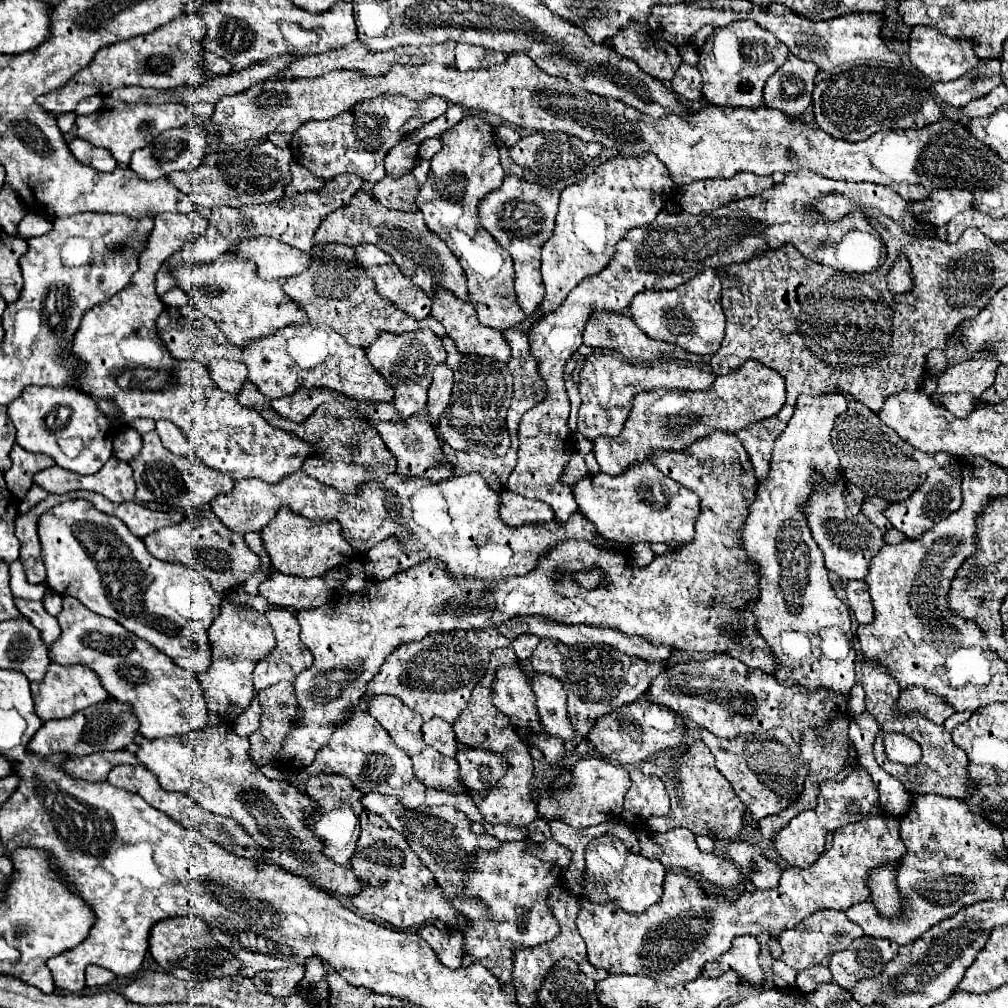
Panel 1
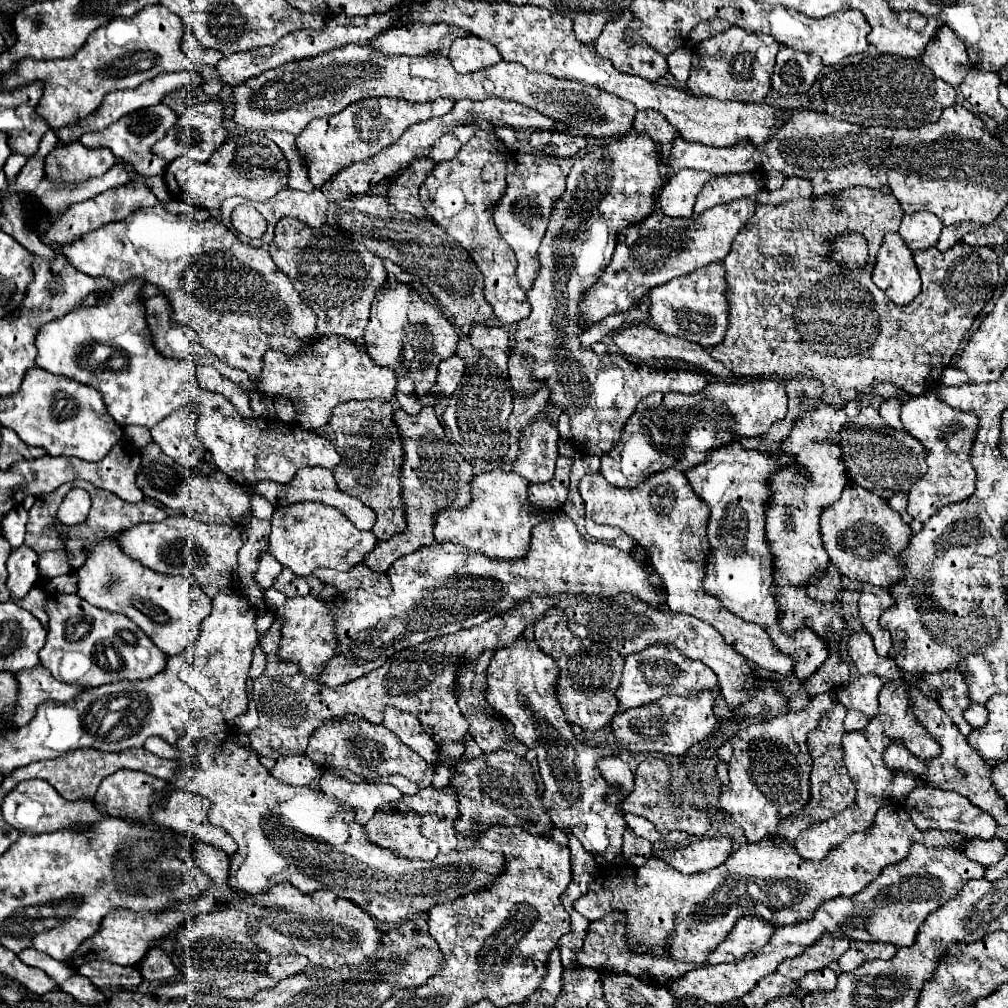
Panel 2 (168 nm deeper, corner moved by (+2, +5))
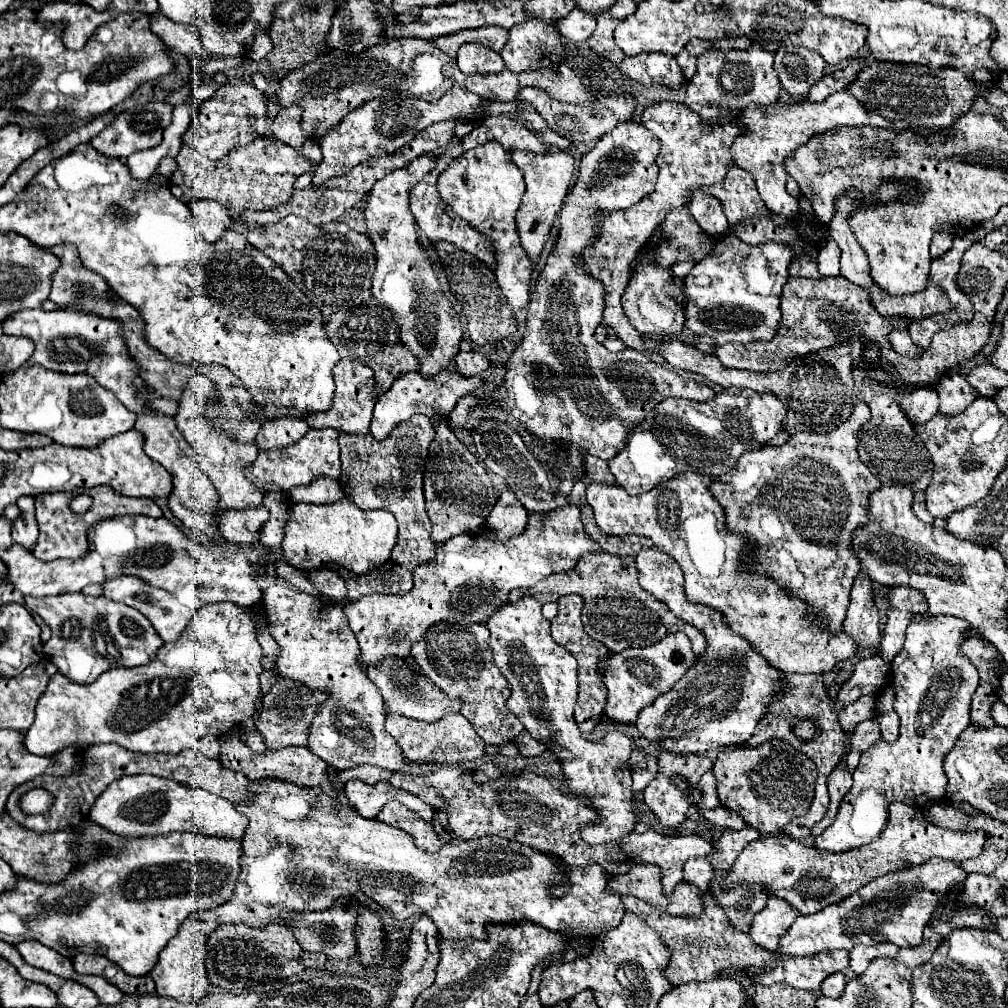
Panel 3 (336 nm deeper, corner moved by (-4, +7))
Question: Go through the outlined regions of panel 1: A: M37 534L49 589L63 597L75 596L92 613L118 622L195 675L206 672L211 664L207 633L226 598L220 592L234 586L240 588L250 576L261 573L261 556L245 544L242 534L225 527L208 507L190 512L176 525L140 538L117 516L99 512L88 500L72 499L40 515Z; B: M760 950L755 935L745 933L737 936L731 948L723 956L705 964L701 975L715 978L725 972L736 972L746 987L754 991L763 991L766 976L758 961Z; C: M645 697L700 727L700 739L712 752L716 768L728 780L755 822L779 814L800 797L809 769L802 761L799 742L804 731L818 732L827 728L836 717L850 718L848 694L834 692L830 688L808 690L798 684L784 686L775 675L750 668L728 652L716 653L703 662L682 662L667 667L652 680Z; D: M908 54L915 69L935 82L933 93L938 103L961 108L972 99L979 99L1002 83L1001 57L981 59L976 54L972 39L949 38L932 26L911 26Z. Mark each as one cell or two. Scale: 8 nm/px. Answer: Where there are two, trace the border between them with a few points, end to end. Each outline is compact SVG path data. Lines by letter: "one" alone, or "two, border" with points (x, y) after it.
A: two, border (142, 538), (145, 547), (154, 556), (191, 567), (219, 592)
B: one
C: two, border (700, 727), (717, 737), (731, 739), (742, 733), (780, 726), (798, 740)
D: two, border (980, 58), (973, 68), (956, 79), (945, 82), (937, 81), (935, 83)

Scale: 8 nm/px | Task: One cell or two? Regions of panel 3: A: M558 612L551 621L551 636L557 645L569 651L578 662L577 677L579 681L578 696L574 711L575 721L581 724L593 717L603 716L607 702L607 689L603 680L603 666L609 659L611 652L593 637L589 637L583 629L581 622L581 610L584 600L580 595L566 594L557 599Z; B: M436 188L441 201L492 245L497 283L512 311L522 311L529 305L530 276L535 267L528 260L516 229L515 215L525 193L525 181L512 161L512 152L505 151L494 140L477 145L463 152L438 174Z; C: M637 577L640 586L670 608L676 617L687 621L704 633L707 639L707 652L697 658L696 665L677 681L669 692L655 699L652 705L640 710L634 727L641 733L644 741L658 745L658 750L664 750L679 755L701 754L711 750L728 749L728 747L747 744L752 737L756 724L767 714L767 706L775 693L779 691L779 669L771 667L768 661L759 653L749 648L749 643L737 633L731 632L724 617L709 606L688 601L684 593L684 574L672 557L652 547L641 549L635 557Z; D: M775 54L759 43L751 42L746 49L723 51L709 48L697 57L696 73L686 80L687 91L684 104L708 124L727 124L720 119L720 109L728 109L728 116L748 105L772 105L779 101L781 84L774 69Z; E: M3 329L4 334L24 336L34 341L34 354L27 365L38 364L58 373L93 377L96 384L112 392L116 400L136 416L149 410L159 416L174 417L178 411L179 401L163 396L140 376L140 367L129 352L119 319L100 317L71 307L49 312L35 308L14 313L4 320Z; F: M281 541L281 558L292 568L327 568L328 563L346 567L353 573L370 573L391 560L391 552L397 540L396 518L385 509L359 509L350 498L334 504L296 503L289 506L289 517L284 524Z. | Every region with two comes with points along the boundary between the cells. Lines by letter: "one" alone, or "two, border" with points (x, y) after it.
A: one
B: one
C: one
D: one
E: one
F: one

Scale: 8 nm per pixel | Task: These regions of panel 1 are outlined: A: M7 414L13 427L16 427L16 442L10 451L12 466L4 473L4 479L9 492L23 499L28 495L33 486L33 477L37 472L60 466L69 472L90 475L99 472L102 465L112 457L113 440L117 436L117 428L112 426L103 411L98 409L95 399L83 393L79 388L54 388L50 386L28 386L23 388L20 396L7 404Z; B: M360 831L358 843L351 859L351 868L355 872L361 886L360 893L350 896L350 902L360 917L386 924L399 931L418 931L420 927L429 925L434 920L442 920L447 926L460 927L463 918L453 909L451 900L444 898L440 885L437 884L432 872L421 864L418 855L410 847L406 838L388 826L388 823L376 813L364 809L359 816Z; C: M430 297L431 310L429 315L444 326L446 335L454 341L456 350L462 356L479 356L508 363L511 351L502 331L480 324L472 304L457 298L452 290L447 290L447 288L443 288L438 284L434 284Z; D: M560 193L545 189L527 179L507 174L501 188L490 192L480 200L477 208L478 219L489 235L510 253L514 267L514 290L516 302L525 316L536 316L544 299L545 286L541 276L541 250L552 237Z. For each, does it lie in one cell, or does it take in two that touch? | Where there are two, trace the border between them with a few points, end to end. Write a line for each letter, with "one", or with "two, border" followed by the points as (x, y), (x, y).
A: two, border (15, 444), (17, 443), (29, 451), (49, 455), (56, 464)
B: one
C: one
D: one

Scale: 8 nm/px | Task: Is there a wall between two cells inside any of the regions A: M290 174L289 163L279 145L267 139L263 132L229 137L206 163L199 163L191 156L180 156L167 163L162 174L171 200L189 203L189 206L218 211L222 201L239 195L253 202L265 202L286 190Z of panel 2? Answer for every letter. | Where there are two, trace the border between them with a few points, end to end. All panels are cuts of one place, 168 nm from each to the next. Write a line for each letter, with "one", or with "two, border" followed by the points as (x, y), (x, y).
A: one

